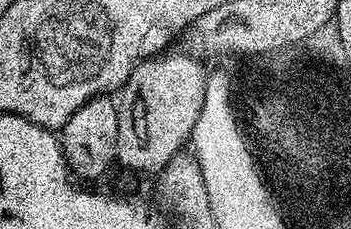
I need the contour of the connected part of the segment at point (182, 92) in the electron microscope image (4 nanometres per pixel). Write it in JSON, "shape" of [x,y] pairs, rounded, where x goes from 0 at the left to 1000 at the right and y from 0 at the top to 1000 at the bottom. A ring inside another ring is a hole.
{"shape":[[[470,223],[447,245],[402,262],[399,279],[348,376],[353,428],[336,441],[336,659],[333,707],[356,721],[376,755],[433,755],[450,764],[550,611],[558,546],[575,502],[581,402],[593,358],[593,319],[567,245],[536,231]]]}

